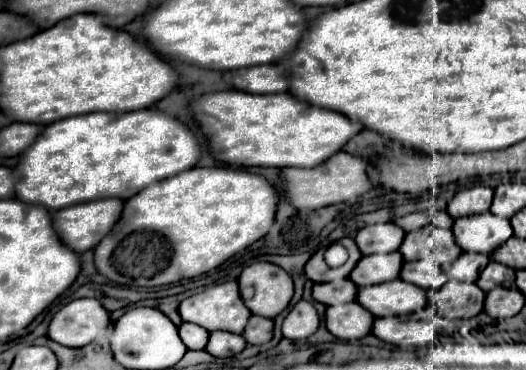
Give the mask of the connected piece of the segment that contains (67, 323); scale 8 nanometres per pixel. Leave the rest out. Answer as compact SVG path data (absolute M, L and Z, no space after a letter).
M75 299L55 313L47 335L65 347L85 347L103 335L109 323L109 311L99 299Z

